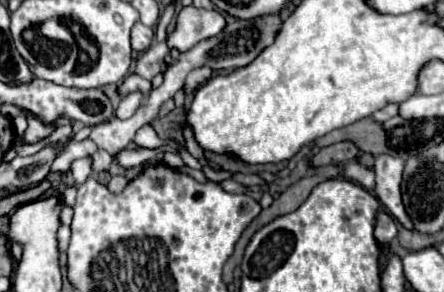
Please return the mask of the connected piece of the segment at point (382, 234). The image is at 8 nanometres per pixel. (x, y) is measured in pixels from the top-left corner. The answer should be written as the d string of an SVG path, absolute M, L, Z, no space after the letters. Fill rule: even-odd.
M379 212L377 216L377 226L375 226L375 238L379 244L389 244L397 236L397 228L393 218L387 212Z

